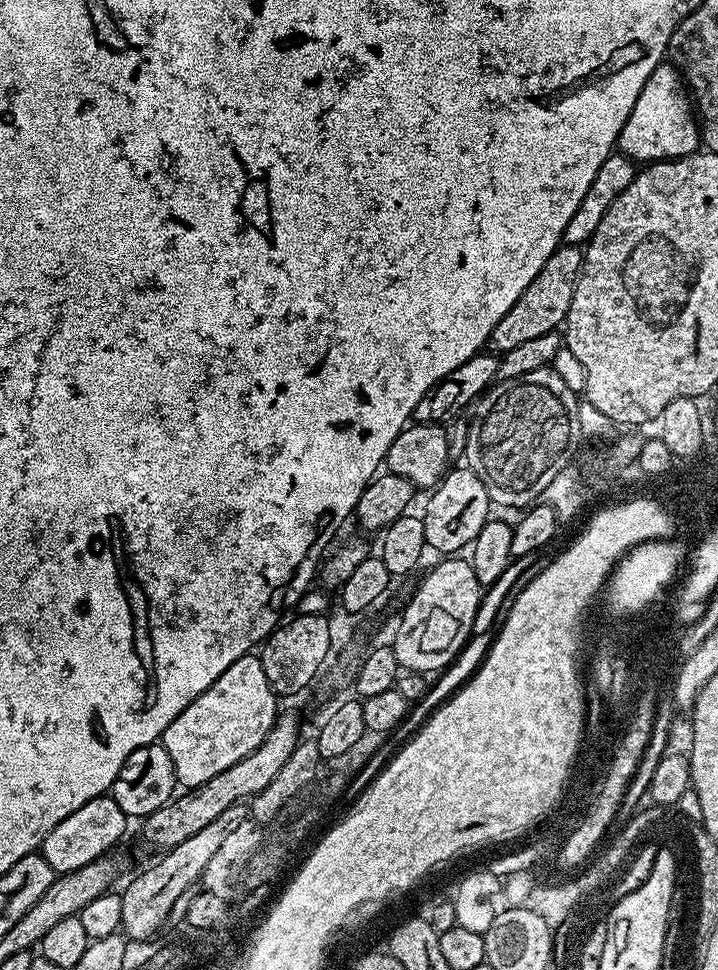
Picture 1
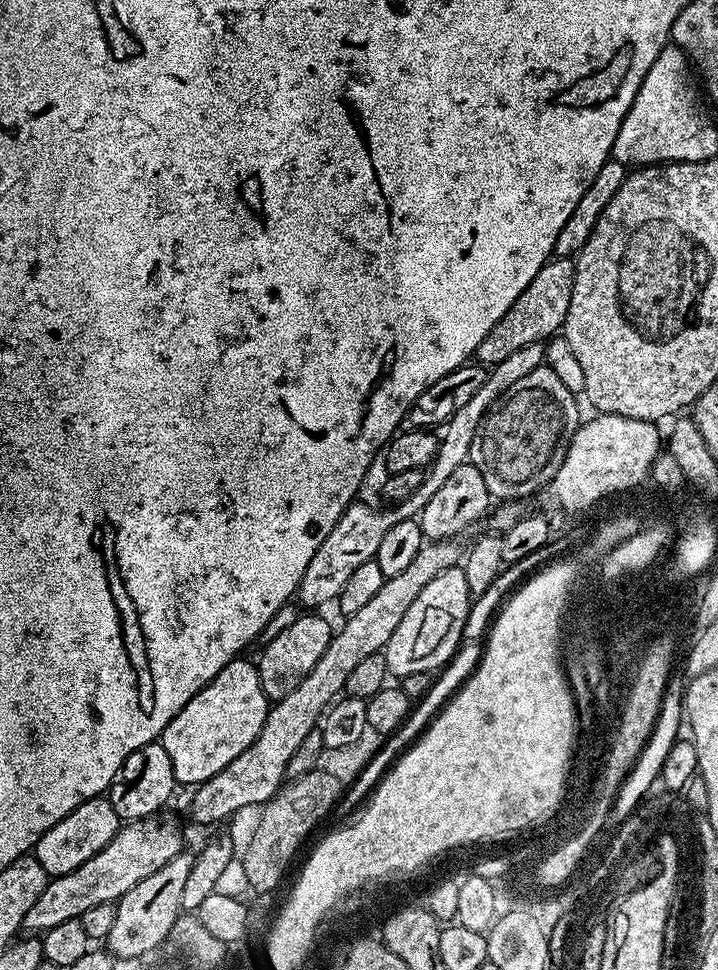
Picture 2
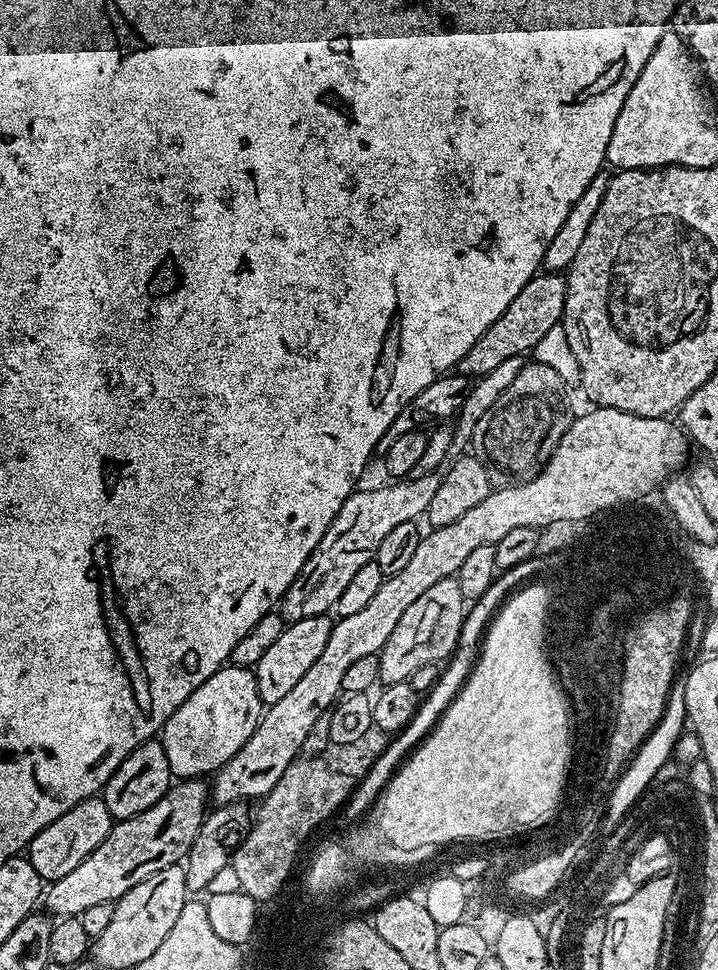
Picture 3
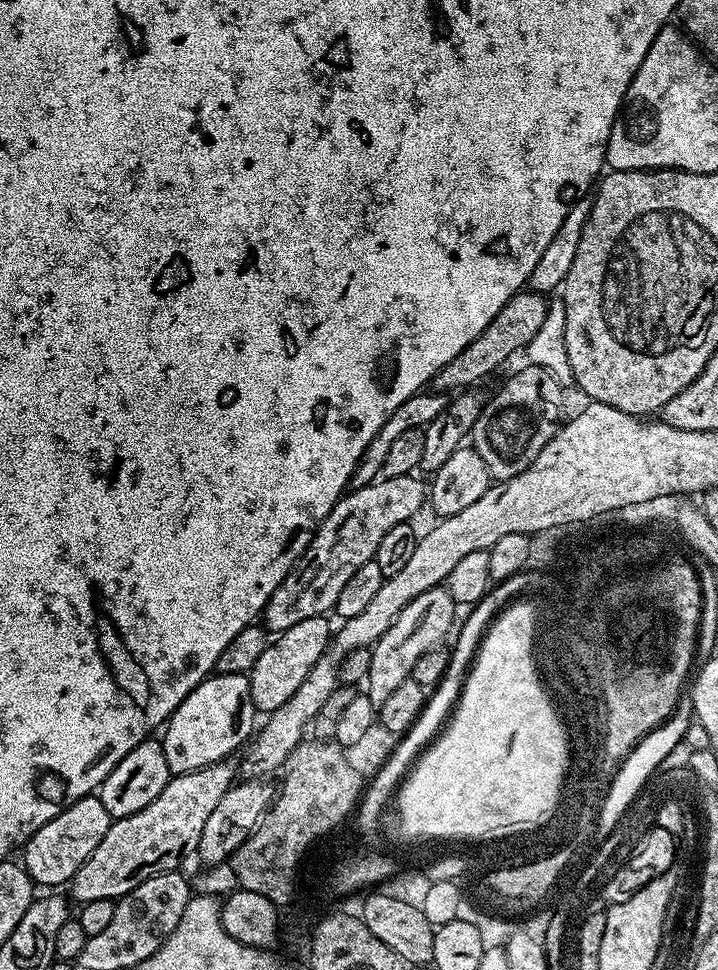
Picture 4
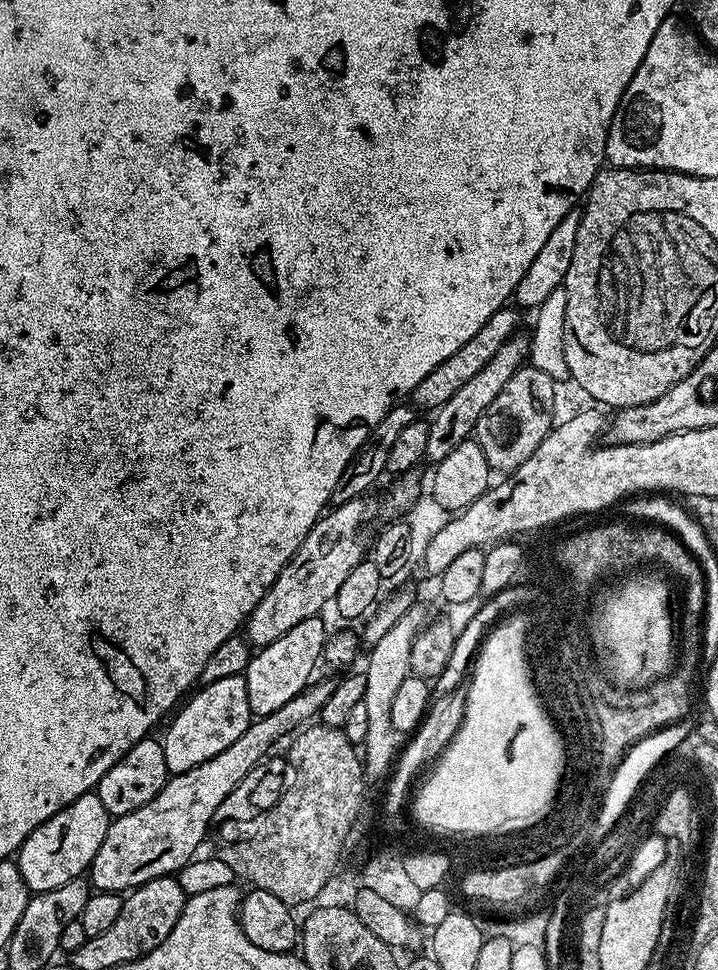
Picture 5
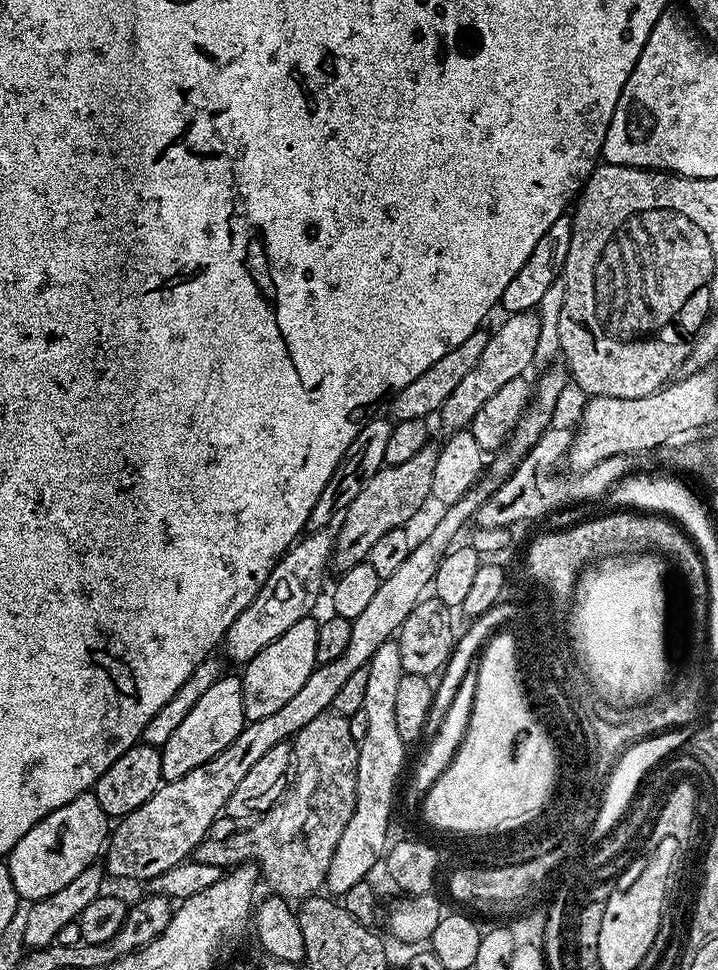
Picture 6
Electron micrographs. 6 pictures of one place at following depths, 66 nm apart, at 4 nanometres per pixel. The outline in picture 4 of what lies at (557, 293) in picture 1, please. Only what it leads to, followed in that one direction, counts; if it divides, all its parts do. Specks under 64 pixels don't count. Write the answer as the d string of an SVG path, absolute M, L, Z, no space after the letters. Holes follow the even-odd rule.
M521 290L511 296L506 306L498 310L490 326L486 326L486 330L482 330L482 334L478 334L478 338L474 338L474 342L470 342L470 346L462 350L462 354L458 354L450 362L446 362L442 370L438 370L438 374L432 379L431 387L440 394L457 394L467 389L475 389L479 380L484 380L491 372L498 371L515 352L520 354L525 351L534 334L541 329L548 303L541 293L531 290Z

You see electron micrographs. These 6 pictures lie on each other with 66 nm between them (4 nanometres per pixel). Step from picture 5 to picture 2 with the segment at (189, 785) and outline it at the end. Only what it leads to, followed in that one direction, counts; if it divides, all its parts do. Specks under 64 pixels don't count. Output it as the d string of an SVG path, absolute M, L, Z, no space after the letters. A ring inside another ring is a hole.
M157 814L144 820L134 820L125 823L114 838L94 858L90 858L78 870L65 876L49 879L42 894L26 910L23 927L29 928L29 933L43 934L62 922L79 920L90 910L90 906L102 906L119 901L142 878L150 878L154 870L162 870L170 858L174 858L185 847L184 836L180 833L180 824L172 816Z

